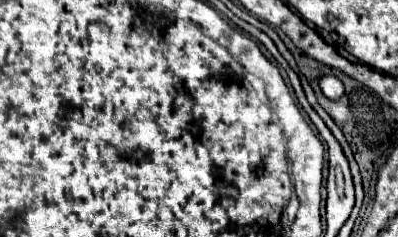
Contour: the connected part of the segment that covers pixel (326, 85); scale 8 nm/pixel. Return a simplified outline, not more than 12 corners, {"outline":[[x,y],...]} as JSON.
{"outline":[[323,77],[321,91],[337,101],[343,95],[343,83],[337,77]]}

